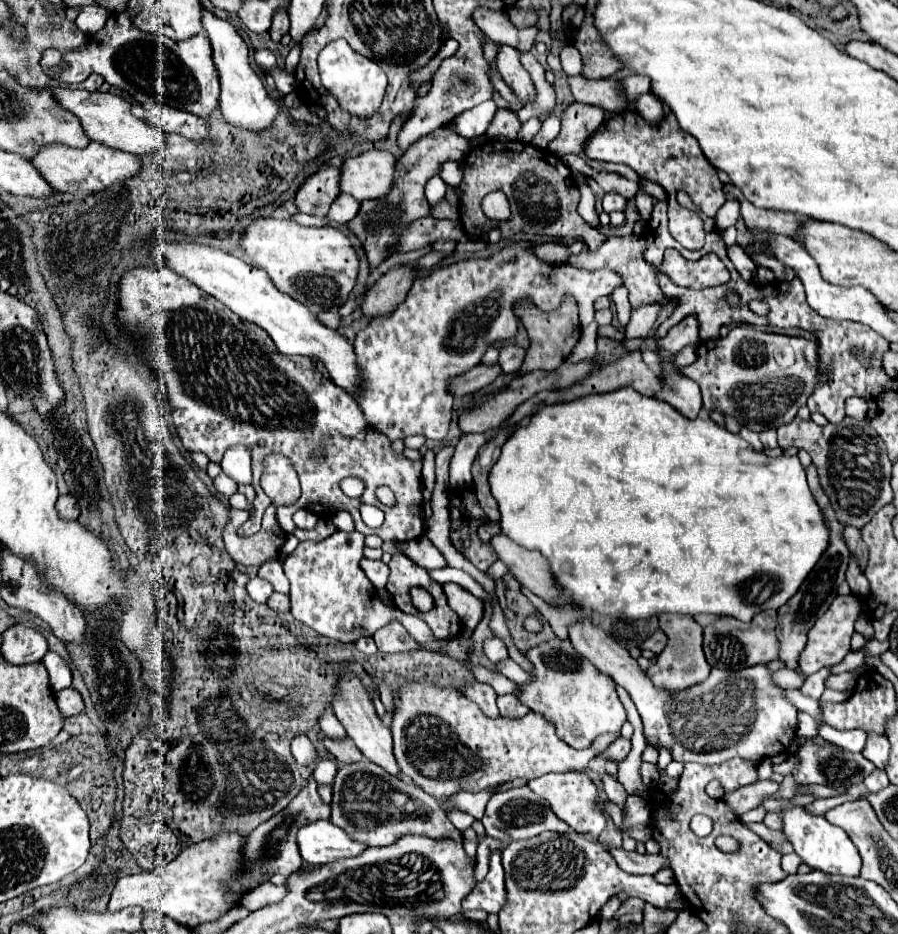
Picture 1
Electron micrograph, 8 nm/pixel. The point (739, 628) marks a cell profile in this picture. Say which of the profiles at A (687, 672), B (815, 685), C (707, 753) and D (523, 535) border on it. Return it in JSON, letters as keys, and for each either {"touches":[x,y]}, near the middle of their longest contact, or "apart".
{"A":{"touches":[703,650]},"B":"apart","C":{"touches":[738,670]},"D":{"touches":[751,618]}}

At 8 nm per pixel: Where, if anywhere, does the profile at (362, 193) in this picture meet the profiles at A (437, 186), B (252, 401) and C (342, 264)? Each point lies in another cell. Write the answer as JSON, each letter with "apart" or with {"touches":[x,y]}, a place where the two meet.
{"A":"apart","B":"apart","C":"apart"}

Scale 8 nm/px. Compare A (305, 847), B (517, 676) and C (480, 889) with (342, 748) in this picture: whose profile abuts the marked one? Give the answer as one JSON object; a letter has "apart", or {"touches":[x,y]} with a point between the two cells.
{"A":"apart","B":"apart","C":"apart"}

